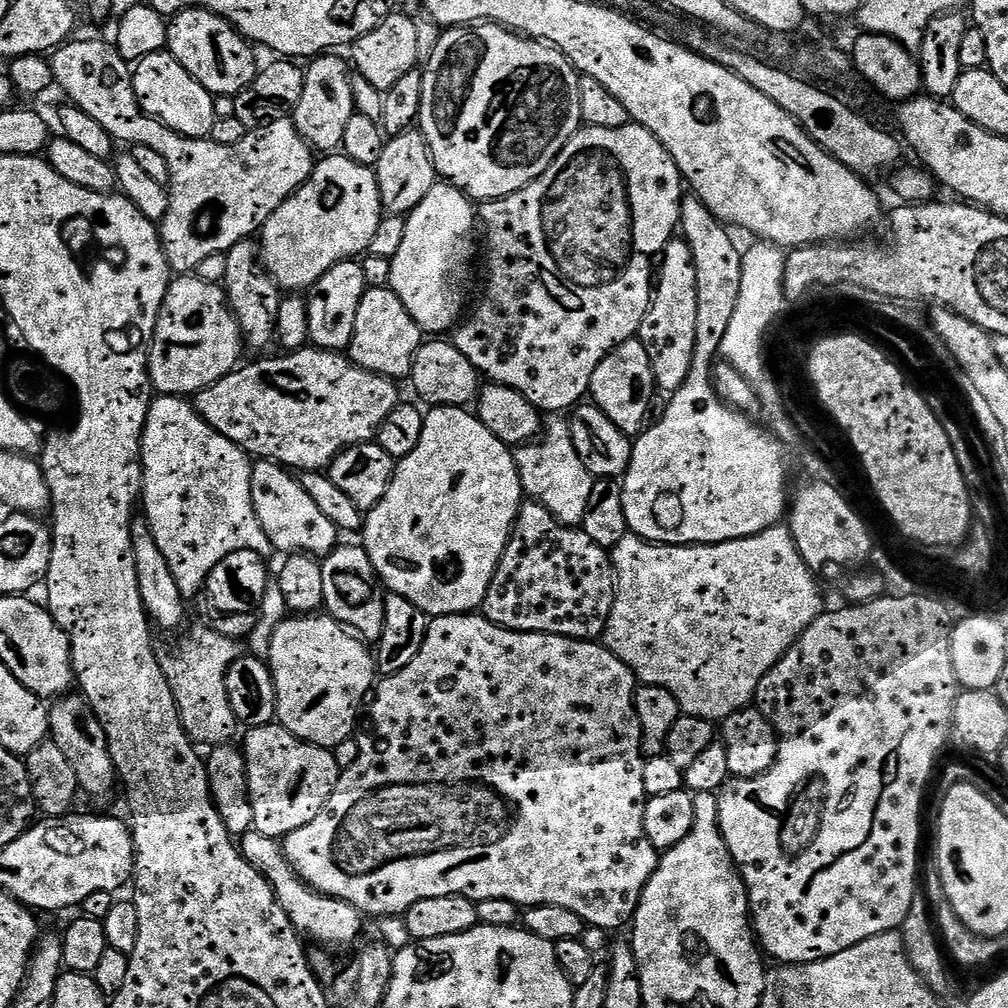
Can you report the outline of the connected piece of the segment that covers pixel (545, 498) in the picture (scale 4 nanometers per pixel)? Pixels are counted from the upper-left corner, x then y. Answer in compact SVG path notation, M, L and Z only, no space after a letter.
M564 418L549 419L552 421L549 424L547 421L539 438L533 440L531 444L521 444L515 449L516 469L520 475L520 485L524 488L525 497L546 506L558 522L569 526L580 526L583 525L584 511L590 502L590 490L594 490L596 480L590 474L590 470L586 470L586 462L582 462L578 450L574 450L574 438L569 421L560 419Z

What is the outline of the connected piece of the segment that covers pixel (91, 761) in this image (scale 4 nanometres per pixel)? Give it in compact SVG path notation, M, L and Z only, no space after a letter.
M65 694L51 705L48 714L51 743L66 754L70 766L74 766L74 774L80 783L80 792L83 795L93 796L100 800L112 792L112 787L117 787L118 777L116 767L110 756L106 734L96 717L90 714L87 700L80 694Z

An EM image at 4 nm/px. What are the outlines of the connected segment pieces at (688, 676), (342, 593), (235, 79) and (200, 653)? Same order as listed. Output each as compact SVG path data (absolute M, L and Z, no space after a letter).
M791 527L767 528L753 536L741 540L727 540L721 544L653 544L631 532L611 549L612 563L616 568L616 596L608 628L604 631L602 643L626 665L641 685L662 686L674 694L683 715L706 718L713 722L723 722L730 714L741 712L755 701L756 691L772 669L796 645L796 639L809 628L825 611L824 596L816 585L817 577L802 558L792 537Z
M359 543L344 544L332 549L322 560L322 594L324 595L324 608L327 615L332 616L339 624L351 630L365 642L379 641L384 625L386 606L384 598L386 589L378 573L374 570L374 562L370 562L368 552Z
M191 8L171 17L167 21L167 27L167 51L171 52L174 58L178 58L178 62L182 62L182 66L186 66L186 70L190 70L194 79L202 82L202 86L213 96L236 97L243 88L254 82L258 63L256 64L256 56L252 53L253 45L236 31L233 24L220 18L218 14L210 14L210 10L205 8Z
M211 626L196 628L176 648L173 656L164 656L164 673L172 687L176 705L188 736L197 745L215 746L233 739L238 721L230 706L230 694L226 690L226 674L239 656L242 648L235 640L218 634Z

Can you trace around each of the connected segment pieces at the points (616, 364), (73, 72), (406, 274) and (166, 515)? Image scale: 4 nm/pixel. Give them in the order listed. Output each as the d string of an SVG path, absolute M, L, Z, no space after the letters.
M639 338L619 344L606 358L602 358L602 362L598 362L598 370L594 370L592 375L591 403L601 408L606 418L610 418L610 422L630 438L639 436L649 423L648 411L655 396L658 396L658 389L650 366L650 354L646 354L646 346L642 346Z
M73 38L67 44L56 49L51 53L50 63L52 65L52 79L55 87L61 88L66 95L69 96L71 103L75 107L86 110L86 114L90 114L90 118L94 118L94 122L102 125L113 138L113 141L120 142L125 140L128 146L135 146L138 144L145 144L154 150L158 150L158 154L162 154L162 158L166 158L166 166L170 166L170 174L172 175L172 182L168 194L168 209L166 210L166 218L159 221L158 231L160 234L160 242L164 245L164 253L168 259L168 267L173 273L176 274L192 274L198 266L202 266L202 261L210 258L219 252L227 254L231 248L238 242L255 237L260 229L264 227L264 223L270 218L270 214L274 214L274 210L278 210L278 206L282 206L282 202L286 202L286 198L292 195L293 192L298 191L303 184L312 176L314 167L314 149L307 140L302 138L300 131L296 129L296 123L291 120L279 120L278 122L270 122L261 128L254 128L249 130L246 138L242 138L242 142L238 142L234 146L222 146L218 142L214 142L211 138L202 140L195 140L189 136L179 136L174 130L170 130L162 122L158 122L153 116L148 116L140 108L138 98L134 94L134 82L132 81L132 68L130 64L124 60L122 54L119 53L118 48L114 44L107 44L101 38L94 38L94 40L79 40Z
M437 186L406 217L406 238L391 259L390 287L402 298L402 306L410 310L421 333L451 333L465 315L468 279L476 260L476 232L478 236L478 212L472 207L473 201L459 188Z
M163 394L153 399L144 436L140 439L140 461L144 463L142 512L152 537L158 542L158 550L162 550L166 562L170 562L174 582L178 582L184 597L192 598L199 592L201 595L208 575L222 558L226 558L226 554L268 544L266 530L262 530L262 522L258 522L254 498L250 494L253 461L248 453L230 442L230 438L218 434L214 426L205 422L191 399Z

